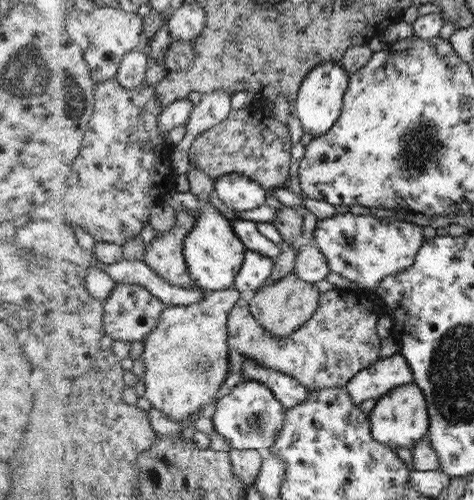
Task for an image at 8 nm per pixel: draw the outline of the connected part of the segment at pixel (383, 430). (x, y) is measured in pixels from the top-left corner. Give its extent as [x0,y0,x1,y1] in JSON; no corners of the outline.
[370,384,429,452]

